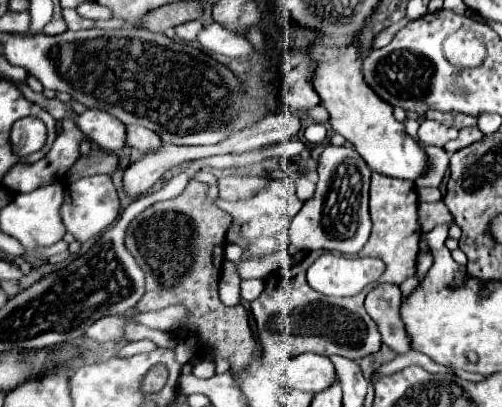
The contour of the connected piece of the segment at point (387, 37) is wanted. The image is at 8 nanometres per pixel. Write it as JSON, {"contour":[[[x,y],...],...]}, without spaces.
{"contour":[[[404,17],[404,19],[400,19],[398,23],[394,23],[394,25],[390,25],[388,29],[384,29],[382,33],[378,33],[376,37],[374,37],[374,43],[372,43],[372,49],[382,49],[382,47],[386,47],[390,41],[392,41],[392,37],[394,37],[394,33],[398,31],[398,29],[402,29],[406,23],[408,23],[410,19],[408,17]]]}

